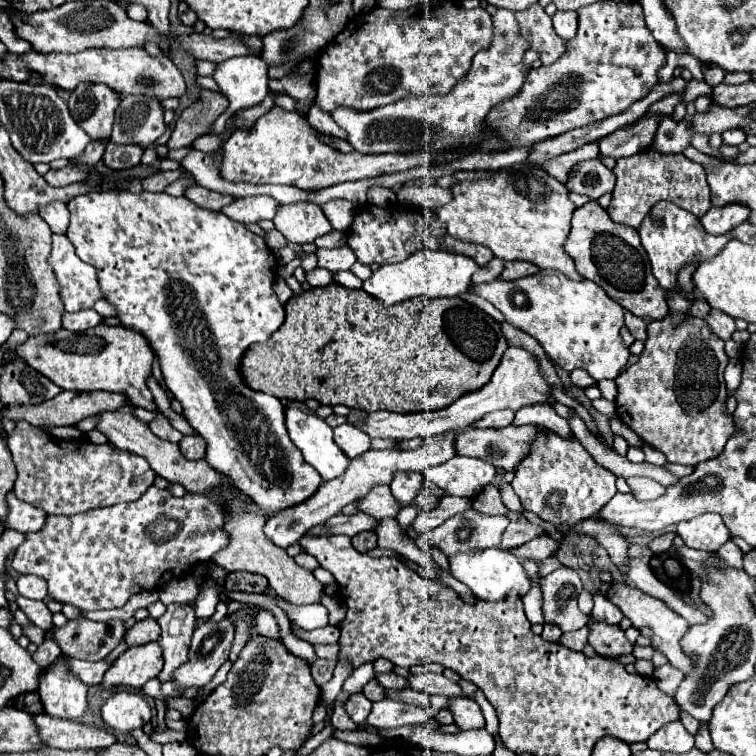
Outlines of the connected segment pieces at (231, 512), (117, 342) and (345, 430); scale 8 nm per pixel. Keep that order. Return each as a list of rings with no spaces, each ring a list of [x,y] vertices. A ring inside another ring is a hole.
[[[231,499],[227,503],[227,533],[231,535],[231,543],[219,551],[217,555],[211,557],[217,565],[221,565],[227,571],[249,571],[263,575],[269,581],[269,587],[283,599],[291,601],[293,605],[307,605],[307,603],[317,603],[323,591],[323,585],[313,577],[311,571],[299,567],[293,563],[293,557],[287,555],[285,549],[275,547],[271,539],[263,533],[265,519],[261,515],[249,513],[243,503]]]
[[[105,323],[91,327],[87,331],[75,333],[67,329],[59,329],[53,335],[35,335],[29,337],[23,347],[17,349],[19,355],[39,373],[47,375],[61,389],[69,391],[113,391],[129,397],[135,407],[143,407],[147,411],[155,409],[153,395],[147,387],[147,379],[151,377],[155,353],[147,339],[125,327],[109,327]]]
[[[349,423],[337,425],[333,431],[335,431],[335,443],[351,459],[369,451],[369,435],[365,431],[359,431],[355,425],[349,425]]]

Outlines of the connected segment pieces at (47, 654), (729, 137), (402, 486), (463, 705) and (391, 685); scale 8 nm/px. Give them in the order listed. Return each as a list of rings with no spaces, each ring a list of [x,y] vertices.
[[[45,639],[41,645],[39,645],[39,649],[37,649],[37,653],[33,655],[33,659],[45,669],[45,667],[49,667],[57,657],[61,655],[61,647],[55,643],[55,639]]]
[[[731,129],[731,131],[723,133],[721,137],[723,137],[723,145],[741,145],[747,135],[743,131],[739,131],[739,129]]]
[[[395,473],[395,479],[391,483],[393,497],[401,503],[401,507],[411,505],[415,497],[419,495],[423,487],[423,475],[421,473]]]
[[[461,695],[459,699],[449,699],[447,709],[453,713],[455,725],[459,729],[481,729],[485,725],[485,719],[481,715],[481,707],[471,697]]]
[[[377,673],[375,679],[377,679],[385,689],[403,689],[403,687],[407,687],[405,679],[399,677],[399,675],[395,675],[395,673]]]

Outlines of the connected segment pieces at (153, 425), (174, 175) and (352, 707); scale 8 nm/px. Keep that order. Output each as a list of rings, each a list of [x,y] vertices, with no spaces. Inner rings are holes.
[[[155,409],[153,413],[155,413],[155,419],[149,423],[149,429],[151,429],[157,437],[161,437],[161,439],[167,439],[167,441],[179,443],[179,441],[183,439],[183,433],[177,431],[177,429],[171,425],[171,421],[163,415],[163,411]]]
[[[159,171],[142,180],[142,186],[145,191],[163,192],[164,189],[177,179],[182,177],[181,171]]]
[[[363,693],[351,695],[347,701],[347,713],[357,725],[363,725],[367,721],[367,715],[371,713],[371,701]]]

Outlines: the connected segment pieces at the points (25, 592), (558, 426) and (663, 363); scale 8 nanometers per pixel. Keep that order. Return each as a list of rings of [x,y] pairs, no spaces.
[[[19,575],[19,579],[17,579],[17,591],[23,597],[27,597],[27,599],[45,601],[45,597],[47,597],[47,581],[39,579],[35,575]]]
[[[535,403],[535,407],[523,407],[515,411],[513,425],[543,425],[555,431],[557,435],[571,433],[571,429],[567,427],[567,419],[559,417],[549,403]]]
[[[687,263],[687,267],[679,271],[679,291],[667,293],[667,319],[647,325],[645,349],[639,361],[629,365],[615,379],[617,417],[645,443],[659,449],[669,463],[691,467],[719,455],[727,439],[737,431],[725,407],[729,393],[723,379],[727,365],[723,339],[719,339],[703,319],[689,313],[693,301],[687,293],[695,291],[691,279],[695,269],[697,263]]]

